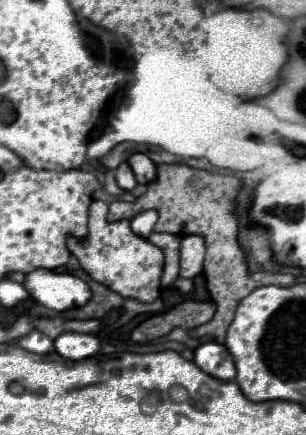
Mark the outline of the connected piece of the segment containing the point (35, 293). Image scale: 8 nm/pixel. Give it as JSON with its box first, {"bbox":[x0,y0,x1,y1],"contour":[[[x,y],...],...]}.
{"bbox":[23,268,91,312],"contour":[[[37,268],[25,274],[23,286],[33,300],[55,312],[63,312],[73,306],[83,306],[91,298],[91,290],[81,278],[67,272],[57,274],[45,268]]]}

